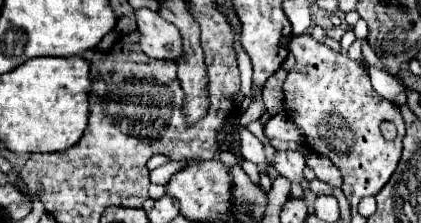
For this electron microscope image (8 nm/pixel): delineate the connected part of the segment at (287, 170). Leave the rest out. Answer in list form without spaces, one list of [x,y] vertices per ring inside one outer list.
[[[276,152],[274,158],[272,158],[272,166],[284,176],[288,178],[290,182],[296,182],[296,184],[302,184],[304,182],[304,166],[306,166],[306,160],[300,152]]]

